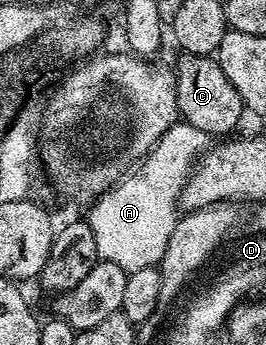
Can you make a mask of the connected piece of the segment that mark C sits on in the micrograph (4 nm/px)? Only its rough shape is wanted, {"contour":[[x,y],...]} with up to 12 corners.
{"contour":[[183,54],[178,114],[226,137],[244,104],[217,58]]}

